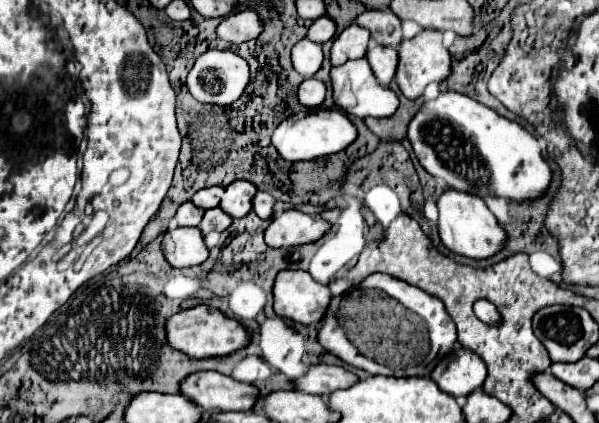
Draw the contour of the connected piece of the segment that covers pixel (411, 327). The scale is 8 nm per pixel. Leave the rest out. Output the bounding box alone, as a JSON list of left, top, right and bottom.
[319,273,457,377]

